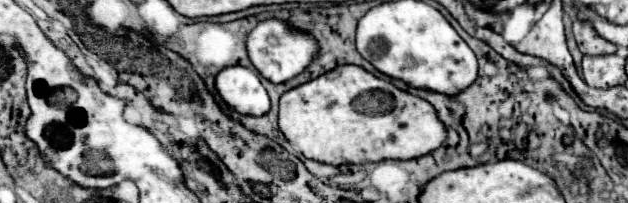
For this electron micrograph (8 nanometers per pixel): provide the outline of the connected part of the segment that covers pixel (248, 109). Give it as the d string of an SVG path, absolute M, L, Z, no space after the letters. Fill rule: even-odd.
M234 65L226 67L216 77L220 97L244 115L266 115L270 111L270 97L254 69Z

